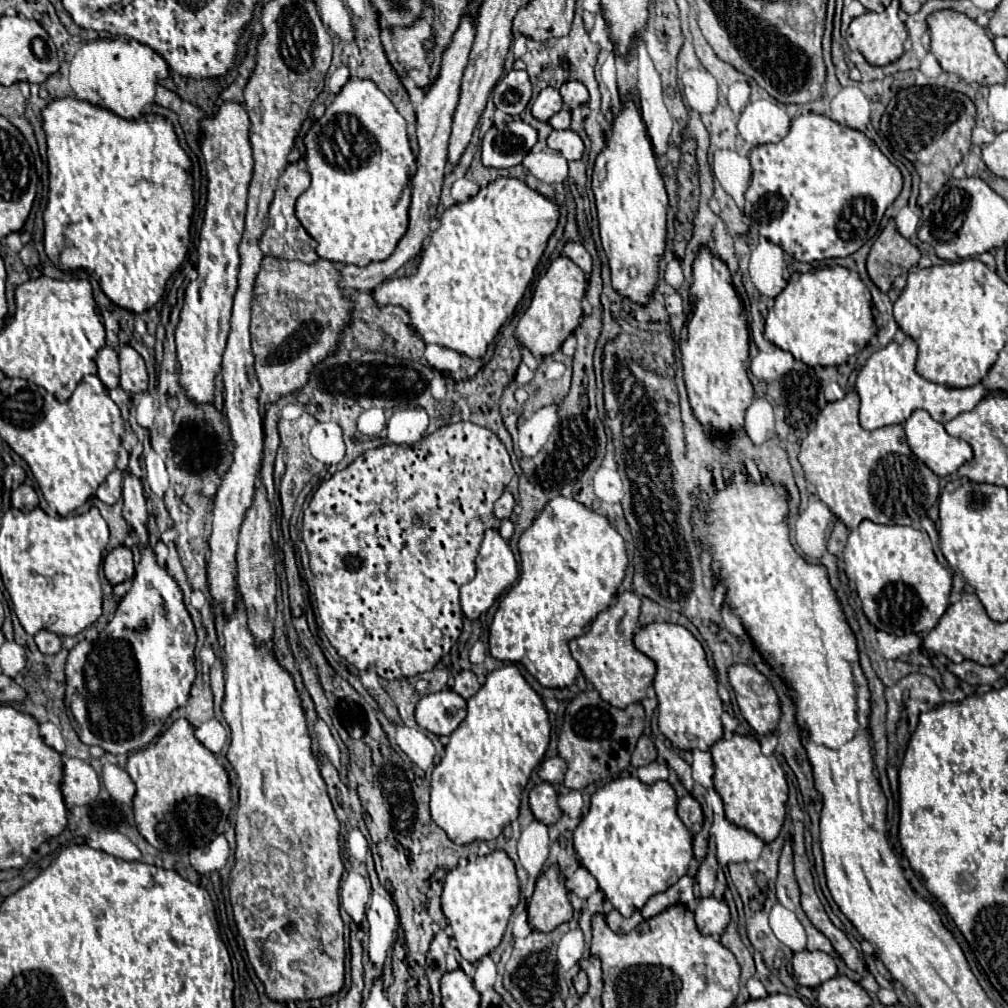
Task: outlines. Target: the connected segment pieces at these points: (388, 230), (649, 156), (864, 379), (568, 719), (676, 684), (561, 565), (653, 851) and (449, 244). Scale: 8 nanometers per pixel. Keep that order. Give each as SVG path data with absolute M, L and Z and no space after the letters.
M349 79L333 105L317 119L305 135L305 161L311 175L311 187L297 199L297 219L319 243L317 255L329 261L367 265L387 259L407 231L407 209L411 201L411 171L415 155L409 147L405 119L393 103L369 79Z
M631 97L623 99L611 121L605 145L595 159L591 189L597 205L603 249L611 267L611 283L621 295L637 303L645 303L653 295L659 257L665 251L667 193L655 157L639 105Z
M905 337L903 343L889 343L887 347L875 351L867 359L855 381L855 391L861 397L859 421L863 429L901 425L909 419L909 415L915 409L929 411L929 415L935 421L945 425L957 415L971 411L985 395L989 395L989 389L983 383L967 389L951 389L945 385L935 385L915 373L915 359L917 359L917 345L911 337Z
M589 689L575 697L567 709L559 735L559 757L567 761L567 773L563 785L567 789L583 789L589 783L611 779L629 767L631 753L637 739L643 735L645 709L641 703L629 705L627 709L617 709L605 703L595 689Z
M651 623L635 633L635 647L657 665L653 687L659 701L659 731L681 751L709 751L723 737L723 703L701 643L681 625Z
M555 497L551 501L547 501L547 505L543 507L543 511L537 515L537 519L531 523L529 529L523 531L521 539L519 539L519 555L521 555L521 575L519 575L519 581L507 591L507 595L501 599L499 603L499 609L493 617L493 623L491 623L491 629L489 629L489 653L501 661L511 661L511 663L521 663L525 665L525 669L545 687L569 687L575 683L577 675L579 675L579 665L577 661L571 657L571 651L569 651L569 641L573 637L579 637L581 633L585 633L585 625L591 625L591 621L601 613L605 611L615 593L617 593L617 587L621 585L623 577L625 577L625 569L627 569L627 555L625 555L625 543L623 543L623 537L609 525L607 517L605 515L599 515L595 513L593 509L589 509L587 505L575 501L573 497Z
M629 775L605 783L593 793L589 813L573 837L581 865L589 869L599 889L623 917L641 909L649 897L675 885L693 859L691 833L677 817L677 795L669 781L645 785Z
M501 177L483 187L477 197L449 207L441 215L441 227L431 233L421 253L417 271L411 277L385 281L373 291L373 297L381 305L403 307L411 317L413 329L423 337L425 343L437 343L471 359L479 359L487 353L489 343L521 301L529 281L533 279L535 265L547 247L547 239L557 227L557 221L557 205L541 197L541 193L529 189L523 181Z

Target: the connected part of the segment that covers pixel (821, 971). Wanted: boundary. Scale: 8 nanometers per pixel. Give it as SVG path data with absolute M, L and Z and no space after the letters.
M801 951L791 959L793 973L797 981L805 987L819 987L821 983L837 975L837 967L831 955L821 951Z

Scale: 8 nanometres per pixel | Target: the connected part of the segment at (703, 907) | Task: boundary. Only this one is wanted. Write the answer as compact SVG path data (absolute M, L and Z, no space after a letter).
M701 897L695 909L695 923L703 935L721 935L729 925L729 907L715 897Z

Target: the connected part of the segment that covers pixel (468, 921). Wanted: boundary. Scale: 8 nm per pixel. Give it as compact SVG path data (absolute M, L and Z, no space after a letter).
M503 849L477 857L473 863L463 861L449 871L441 895L441 909L453 929L453 939L457 941L459 953L471 963L479 961L483 955L489 955L501 943L507 921L517 903L519 881L515 875L515 865Z

